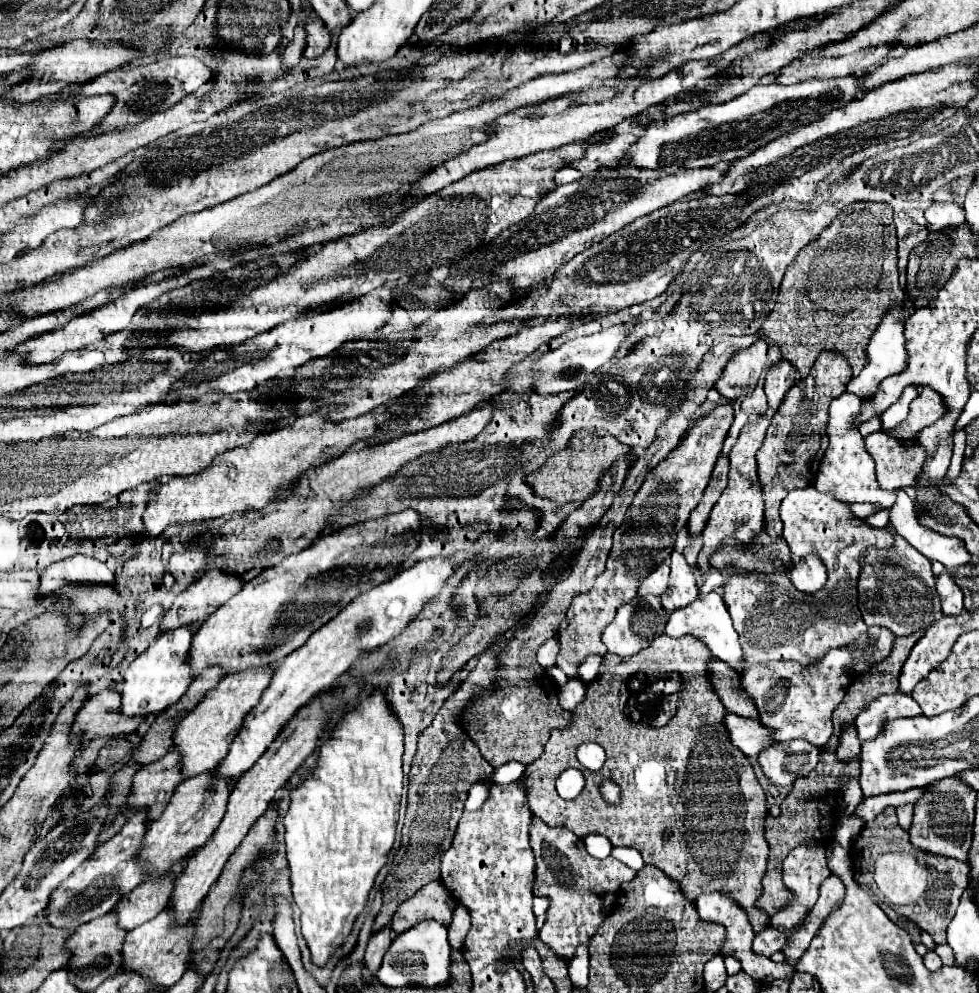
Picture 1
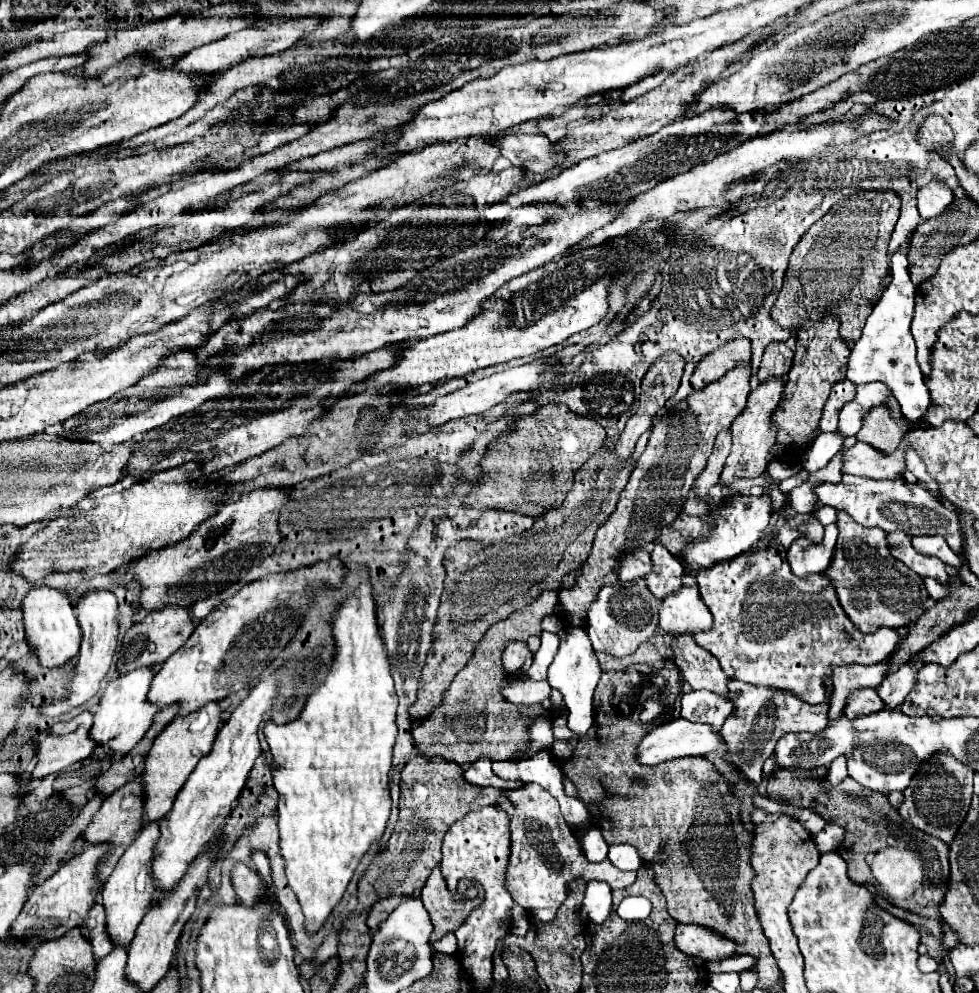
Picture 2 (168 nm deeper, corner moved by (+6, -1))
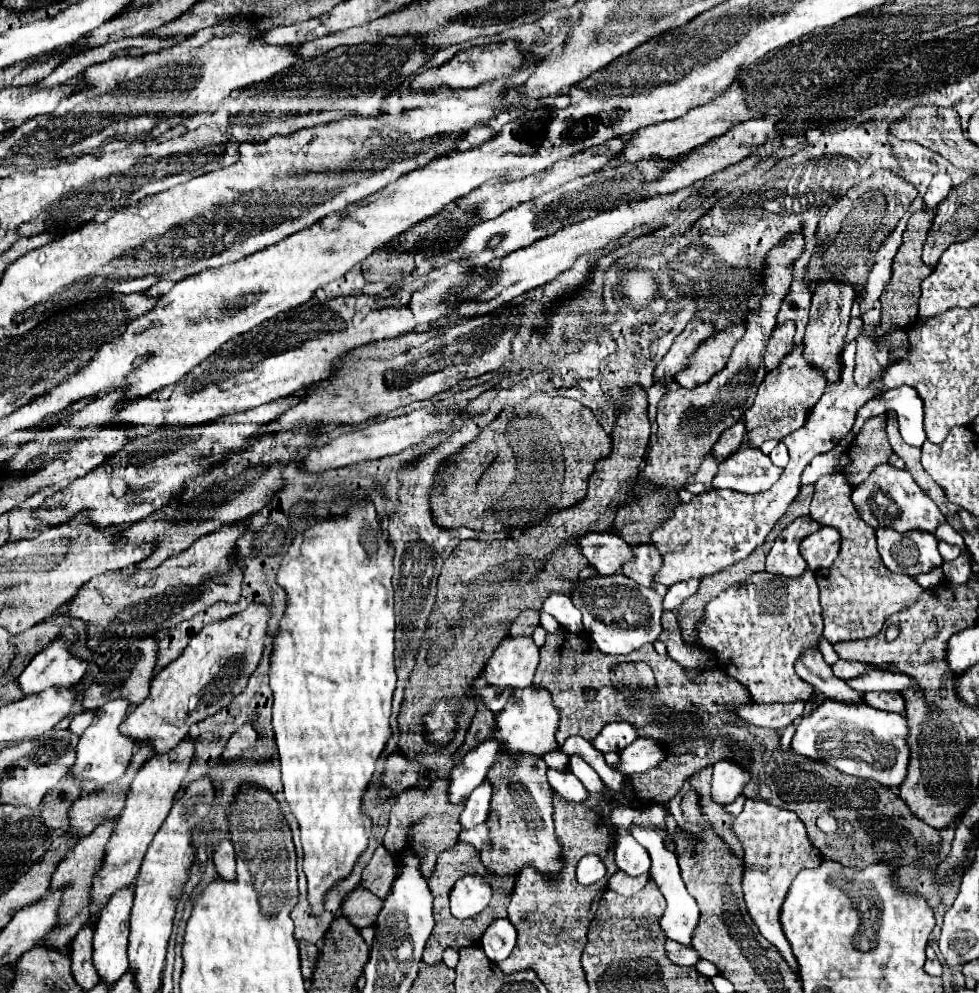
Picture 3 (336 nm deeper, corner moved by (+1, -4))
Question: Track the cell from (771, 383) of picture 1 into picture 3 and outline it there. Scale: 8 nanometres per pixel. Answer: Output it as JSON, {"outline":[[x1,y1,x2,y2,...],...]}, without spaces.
{"outline":[[792,321,788,323,782,323,782,325,776,325,770,339,768,339,768,347,764,351,764,363,766,363,766,371,772,371,778,367,780,359,792,351,794,343,792,343,792,337,794,337,794,331,796,331,796,325]]}

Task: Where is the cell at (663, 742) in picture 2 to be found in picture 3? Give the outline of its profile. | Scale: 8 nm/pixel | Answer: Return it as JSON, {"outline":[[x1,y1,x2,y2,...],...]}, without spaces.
{"outline":[[634,739,628,747,618,751,618,755,620,755,620,763,614,765,614,769,624,777,644,773,656,767,666,757,660,743,652,739]]}

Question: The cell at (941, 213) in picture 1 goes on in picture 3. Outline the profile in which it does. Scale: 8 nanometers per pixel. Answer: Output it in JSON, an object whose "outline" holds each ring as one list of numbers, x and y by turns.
{"outline":[[936,173,934,179,928,185,928,191,924,195,924,203,928,207,928,211,934,211,948,195,948,191,952,189,952,179,948,173]]}

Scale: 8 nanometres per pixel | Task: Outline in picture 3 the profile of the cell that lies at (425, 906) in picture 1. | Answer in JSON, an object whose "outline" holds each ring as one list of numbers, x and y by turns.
{"outline":[[358,885,342,901,340,911,342,911,342,917,346,917,352,925,356,925,360,929,360,927,372,927,372,923,376,921,376,915,382,909,382,905,384,905,382,899,378,899,368,889]]}

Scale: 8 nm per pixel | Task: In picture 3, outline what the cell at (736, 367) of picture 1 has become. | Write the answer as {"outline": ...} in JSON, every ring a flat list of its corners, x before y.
{"outline":[[732,323,732,327,726,327,724,331,718,331,704,339,698,351,692,353,688,367,676,373,676,383,684,389,694,389,706,383,714,373,722,371,740,335,744,335,744,323]]}

